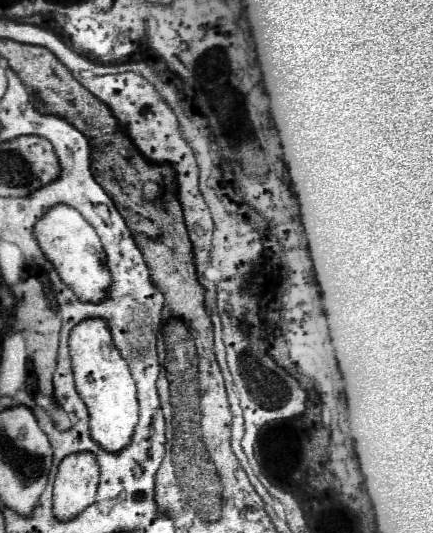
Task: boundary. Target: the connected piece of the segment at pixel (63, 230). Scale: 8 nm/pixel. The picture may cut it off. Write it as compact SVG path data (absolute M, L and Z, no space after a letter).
M65 203L53 205L35 223L33 233L45 259L53 263L61 281L69 285L79 299L99 303L105 297L105 291L111 285L111 275L109 275L109 269L105 267L105 251L101 247L101 241L95 229L83 219L79 211L75 211L73 207Z

